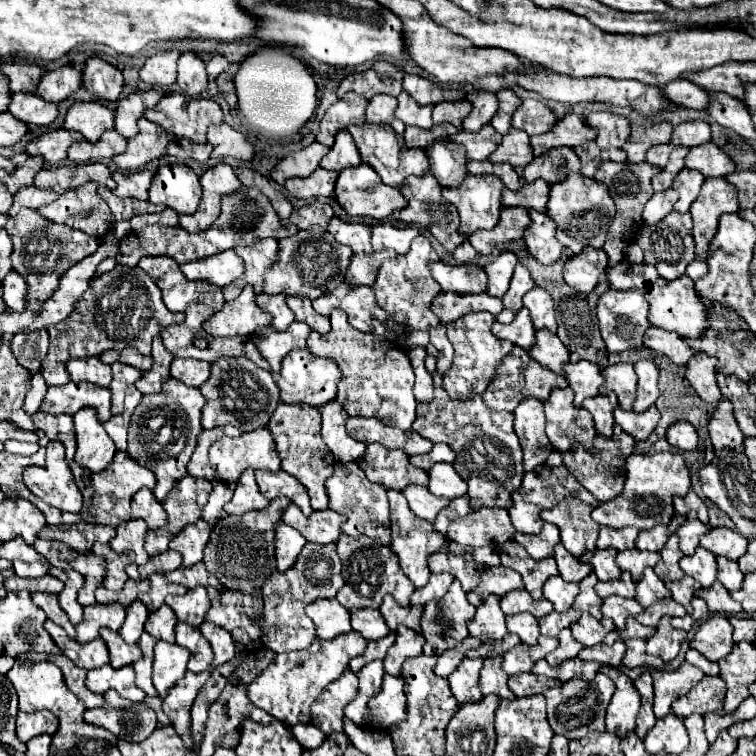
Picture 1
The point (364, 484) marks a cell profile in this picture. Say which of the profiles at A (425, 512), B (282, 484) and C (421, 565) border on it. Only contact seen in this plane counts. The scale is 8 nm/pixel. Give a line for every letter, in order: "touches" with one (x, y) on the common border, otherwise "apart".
A: apart
B: apart
C: touches (388, 518)

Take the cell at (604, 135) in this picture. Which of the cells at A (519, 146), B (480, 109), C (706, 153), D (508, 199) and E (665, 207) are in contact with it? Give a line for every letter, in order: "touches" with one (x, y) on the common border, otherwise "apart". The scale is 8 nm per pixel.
A: apart
B: apart
C: apart
D: apart
E: apart

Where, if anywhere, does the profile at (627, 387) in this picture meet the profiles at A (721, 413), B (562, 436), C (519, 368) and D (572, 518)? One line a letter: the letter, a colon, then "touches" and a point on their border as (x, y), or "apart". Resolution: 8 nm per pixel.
A: apart
B: apart
C: apart
D: apart

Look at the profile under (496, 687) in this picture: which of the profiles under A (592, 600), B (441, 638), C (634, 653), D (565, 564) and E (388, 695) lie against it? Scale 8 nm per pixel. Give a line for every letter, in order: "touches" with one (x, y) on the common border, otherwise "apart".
A: apart
B: apart
C: apart
D: apart
E: apart

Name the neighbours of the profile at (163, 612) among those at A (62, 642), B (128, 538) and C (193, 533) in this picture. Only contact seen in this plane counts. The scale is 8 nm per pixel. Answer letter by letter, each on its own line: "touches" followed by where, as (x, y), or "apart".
A: apart
B: apart
C: apart

